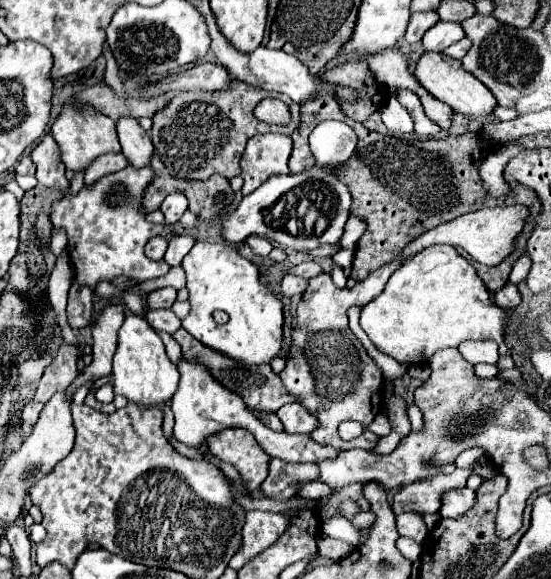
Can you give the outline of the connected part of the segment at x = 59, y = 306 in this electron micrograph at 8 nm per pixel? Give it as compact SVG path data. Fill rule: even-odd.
M67 255L59 257L57 259L57 265L51 273L51 279L49 279L49 289L47 289L47 295L49 295L49 303L57 315L57 323L59 323L59 329L61 329L61 335L63 335L63 343L69 343L73 347L79 345L79 339L75 335L75 331L71 329L69 321L67 321L67 291L71 287L71 279L73 279L73 265L69 261Z

